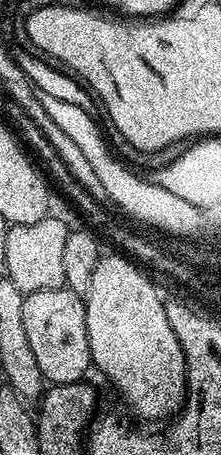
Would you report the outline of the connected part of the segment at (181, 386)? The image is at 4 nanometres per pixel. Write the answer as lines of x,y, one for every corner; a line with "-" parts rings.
100,256
93,271
93,283
89,283
89,291
85,294
91,364
119,388
120,395
127,400
128,407
137,416
144,417
147,421
162,422
174,418
186,398
185,355
181,351
177,335
173,335
173,327
169,327
165,297
159,294
158,287
146,277
147,273
134,260
123,257

